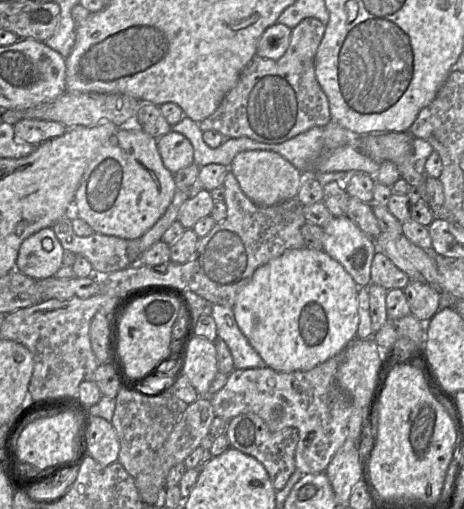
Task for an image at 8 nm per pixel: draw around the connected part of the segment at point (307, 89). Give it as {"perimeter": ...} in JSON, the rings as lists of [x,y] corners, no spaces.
{"perimeter":[[[306,18],[292,30],[289,47],[281,58],[272,60],[255,55],[216,111],[199,123],[200,129],[216,130],[226,138],[248,137],[262,143],[279,144],[313,127],[323,128],[331,120],[331,115],[327,96],[316,78],[315,56],[325,29],[319,19]]]}

